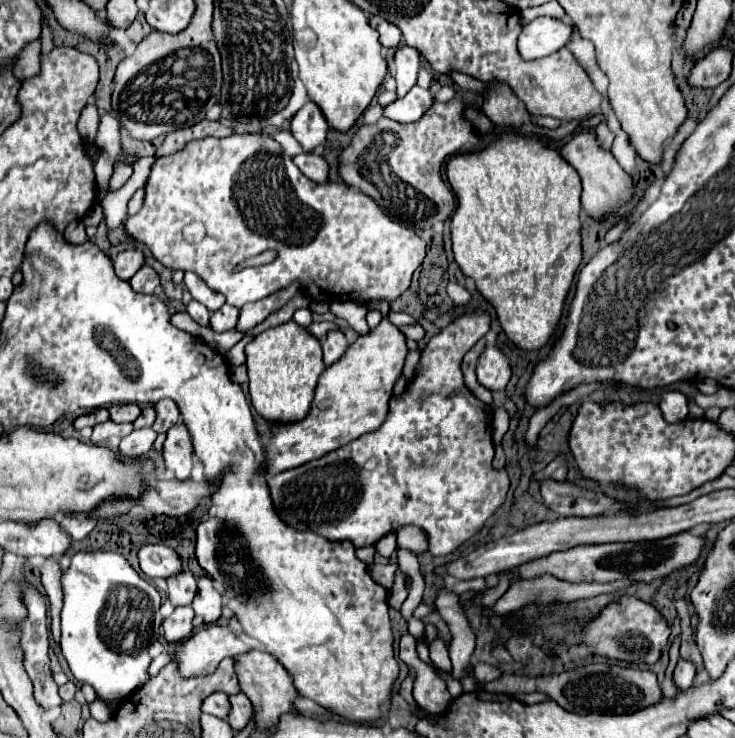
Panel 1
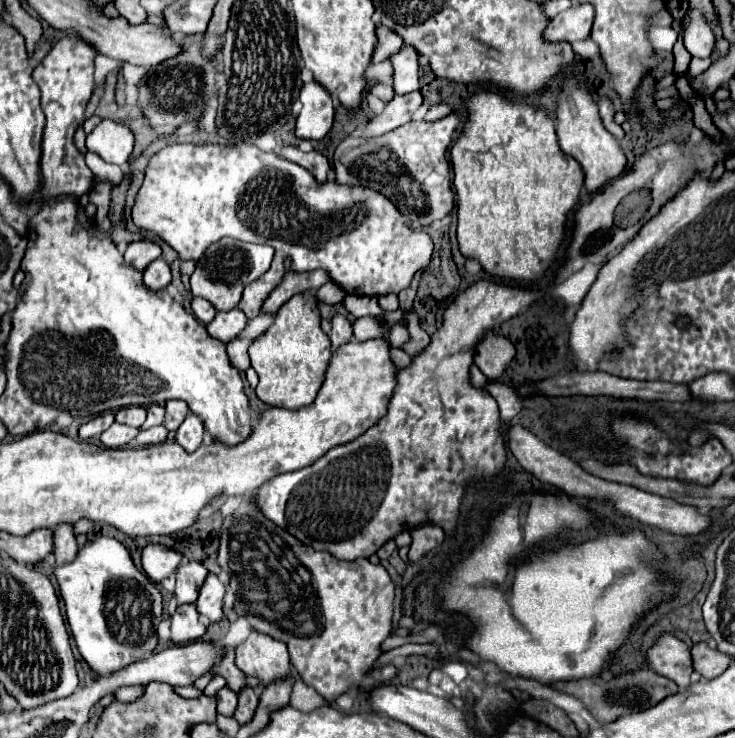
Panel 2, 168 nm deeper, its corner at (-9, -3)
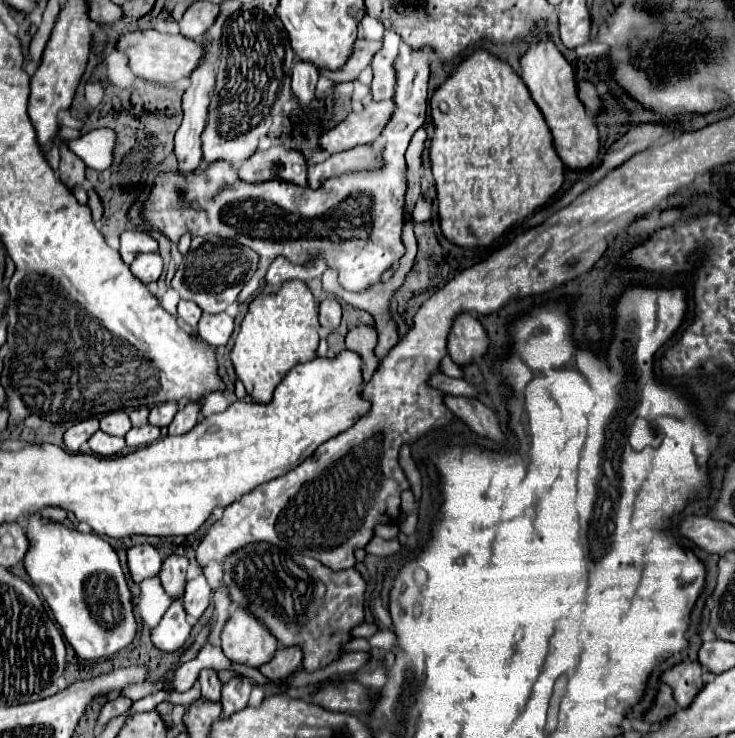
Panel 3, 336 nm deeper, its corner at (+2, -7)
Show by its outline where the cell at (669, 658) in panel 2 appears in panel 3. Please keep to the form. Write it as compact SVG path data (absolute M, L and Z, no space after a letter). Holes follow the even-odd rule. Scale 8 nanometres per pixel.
M681 662L661 674L661 680L673 688L679 708L687 708L703 688L701 666L697 662Z

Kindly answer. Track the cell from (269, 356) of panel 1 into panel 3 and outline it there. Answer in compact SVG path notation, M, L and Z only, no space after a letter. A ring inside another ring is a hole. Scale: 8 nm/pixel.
M299 280L285 282L275 294L261 294L249 302L229 358L237 378L243 382L247 394L255 402L269 402L277 384L295 364L315 358L315 350L319 346L319 322L321 326L337 328L341 322L341 304L337 298L327 296L319 304L317 320L317 304L313 300L313 294L309 286Z

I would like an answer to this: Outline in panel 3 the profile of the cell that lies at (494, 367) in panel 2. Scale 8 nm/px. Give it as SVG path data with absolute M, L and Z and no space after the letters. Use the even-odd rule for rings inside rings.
M461 312L451 326L449 332L449 356L455 364L467 364L477 356L483 356L489 346L487 332L477 322L477 318L469 312Z

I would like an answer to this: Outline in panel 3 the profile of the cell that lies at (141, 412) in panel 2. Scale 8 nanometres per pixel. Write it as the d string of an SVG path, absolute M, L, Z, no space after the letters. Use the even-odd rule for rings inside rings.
M109 412L101 418L101 430L111 436L125 436L131 430L131 420L125 412Z

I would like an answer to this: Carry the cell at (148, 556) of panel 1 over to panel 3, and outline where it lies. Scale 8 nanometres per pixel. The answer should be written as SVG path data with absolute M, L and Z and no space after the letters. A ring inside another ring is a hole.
M137 544L127 550L127 566L133 582L141 582L145 578L157 576L161 570L161 556L151 544Z

